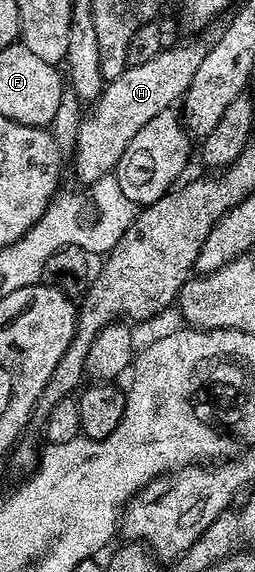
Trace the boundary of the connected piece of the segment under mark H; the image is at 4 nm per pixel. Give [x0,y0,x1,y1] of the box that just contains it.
[72,43,207,181]

